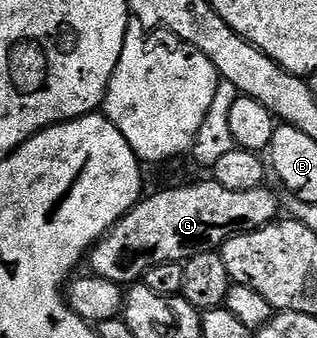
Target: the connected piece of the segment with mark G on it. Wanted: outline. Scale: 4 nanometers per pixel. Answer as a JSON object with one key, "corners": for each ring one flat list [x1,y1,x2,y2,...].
{"corners":[[214,180,207,181,196,182,193,186,178,186,174,190,160,190,157,194,149,193,141,197,136,207,92,247,91,273,97,278,105,278,111,282,136,284,143,279,146,271,158,264,167,262,183,264,199,254,219,251,224,242,234,235,248,234,251,230,260,230,263,226,277,221,276,209,279,208,280,202,268,188,259,186,250,192,230,192,230,188,222,188,222,184]]}

